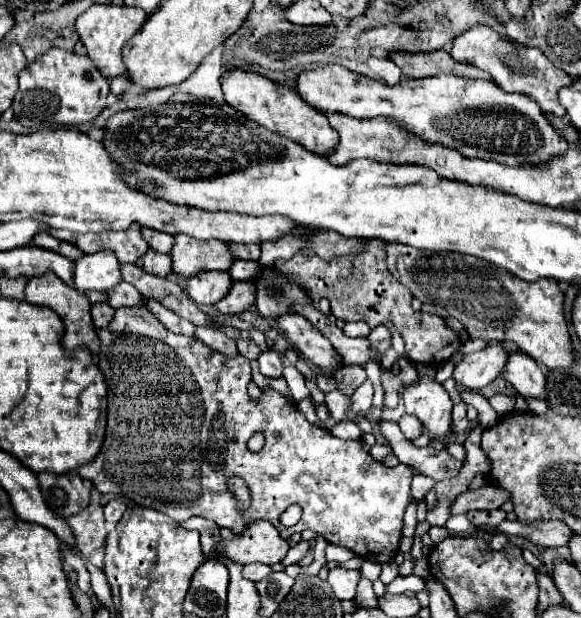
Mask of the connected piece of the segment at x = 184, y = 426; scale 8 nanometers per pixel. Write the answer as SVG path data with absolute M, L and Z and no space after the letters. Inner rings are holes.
M123 307L117 309L115 313L115 321L111 321L111 325L107 329L97 331L99 339L101 339L101 351L97 353L97 365L99 369L105 373L107 379L107 389L109 389L109 415L107 415L107 435L105 435L105 443L103 449L99 453L99 457L95 461L91 461L91 465L81 465L79 467L79 475L83 479L89 479L93 483L93 487L99 493L113 493L113 495L121 495L125 499L131 499L133 503L137 503L139 507L149 507L155 511L161 511L165 515L169 515L171 519L175 519L177 523L187 521L191 517L203 517L203 519L211 519L215 521L221 529L229 529L233 533L239 533L243 529L247 529L247 525L251 521L259 521L259 519L267 519L271 521L279 535L283 539L289 539L293 533L301 533L303 529L313 529L315 533L319 533L321 537L325 537L329 543L345 547L349 551L353 551L355 555L369 559L373 563L389 563L395 559L397 551L399 551L399 543L401 543L401 533L403 533L403 513L407 503L413 499L409 485L411 485L411 477L413 471L407 465L397 465L397 467L385 467L383 463L375 461L361 445L359 439L339 439L335 435L331 435L327 429L321 429L317 425L311 425L299 411L295 405L289 405L287 399L283 395L279 395L277 391L269 391L263 393L263 397L255 403L249 399L247 395L247 383L249 383L249 363L245 361L245 357L235 357L235 361L227 359L227 357L219 357L219 353L215 353L211 347L203 345L199 339L191 341L189 337L179 337L175 333L171 333L149 309L143 307ZM255 431L263 431L265 433L265 447L259 453L251 453L247 447L247 441L251 439L251 435ZM231 475L239 475L245 479L245 483L251 489L251 505L249 509L241 515L235 511L235 499L231 497L231 493L227 493L227 477ZM291 503L299 503L303 507L303 517L295 527L285 527L279 521L279 515L291 505Z

